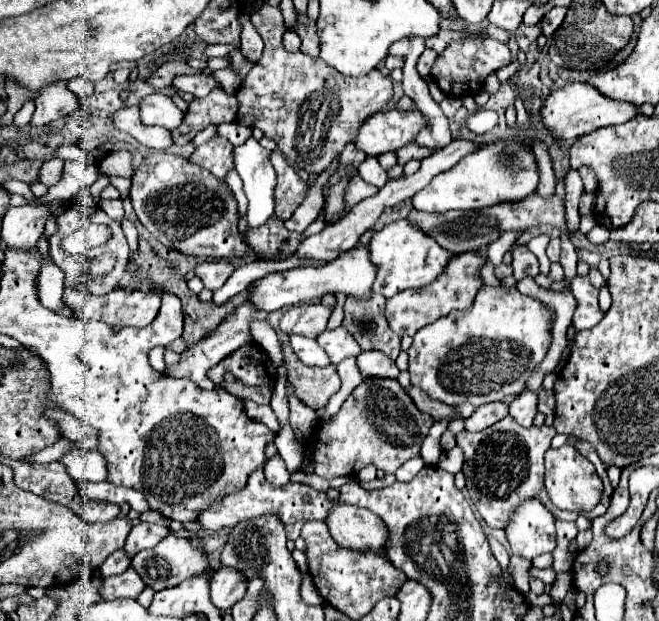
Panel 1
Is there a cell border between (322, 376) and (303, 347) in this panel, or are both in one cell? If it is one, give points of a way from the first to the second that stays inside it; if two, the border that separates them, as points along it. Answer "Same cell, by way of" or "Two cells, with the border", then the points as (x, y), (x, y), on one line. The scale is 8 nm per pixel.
Two cells, with the border (289, 343), (291, 345), (291, 348), (294, 350), (295, 356), (298, 356), (298, 359), (302, 361), (304, 365), (314, 367), (325, 367), (333, 364)

